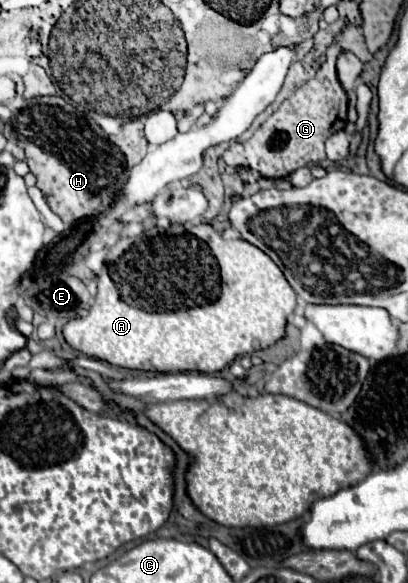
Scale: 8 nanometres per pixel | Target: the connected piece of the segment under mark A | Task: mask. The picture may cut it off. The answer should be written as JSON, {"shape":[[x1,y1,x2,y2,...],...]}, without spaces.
{"shape":[[181,224,181,226,169,226,159,228,153,226,145,230,141,236,135,238,121,238,107,256,107,268,99,274,99,292,95,298,95,306,89,310,85,318,69,320,63,326,65,340,79,352,91,358,99,358,109,362,111,366,127,368,127,370,143,370,143,372,203,372,213,374,225,370,237,356,253,354,257,350,265,350,279,342,285,336,287,326,287,314,291,314,297,306,297,296,289,282,285,280,279,266,261,250,257,250,253,244,245,240,223,240,221,232,215,232,209,224]]}

